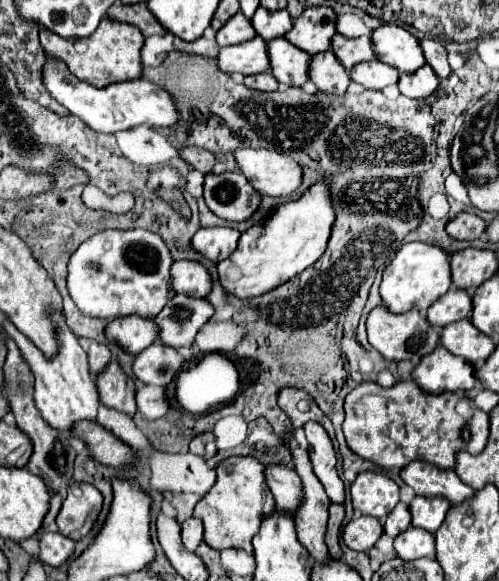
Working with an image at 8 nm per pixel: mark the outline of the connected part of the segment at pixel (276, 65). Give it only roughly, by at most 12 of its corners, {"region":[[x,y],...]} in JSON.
{"region":[[278,37],[268,45],[272,75],[302,87],[310,57]]}

